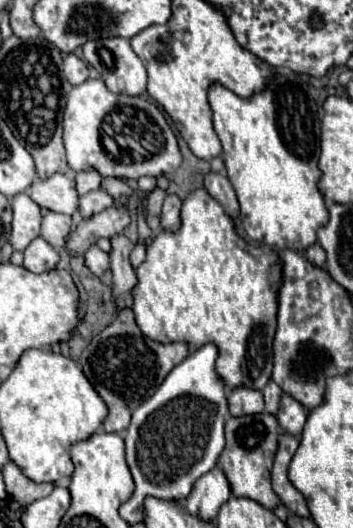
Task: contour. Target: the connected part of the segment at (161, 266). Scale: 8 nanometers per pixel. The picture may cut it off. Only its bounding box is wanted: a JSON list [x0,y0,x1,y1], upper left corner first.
[132,189,284,389]

